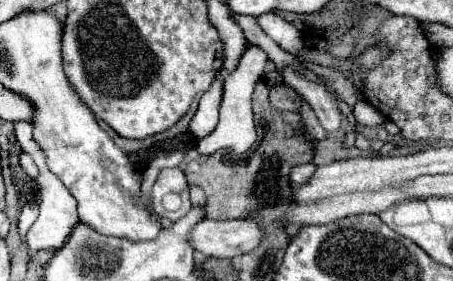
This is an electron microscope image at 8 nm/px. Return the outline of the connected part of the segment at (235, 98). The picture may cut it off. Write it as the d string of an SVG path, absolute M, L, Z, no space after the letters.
M250 46L240 64L238 64L238 70L226 78L224 82L224 98L222 98L222 108L220 108L220 122L216 126L216 130L212 134L208 134L206 138L198 140L198 152L200 154L214 154L216 150L220 148L230 148L232 152L236 154L242 154L246 150L252 148L252 144L256 142L256 128L254 128L254 120L252 120L252 106L250 106L250 100L252 100L252 90L254 90L254 84L262 78L262 72L264 72L264 66L268 62L268 56L262 48L258 46Z

